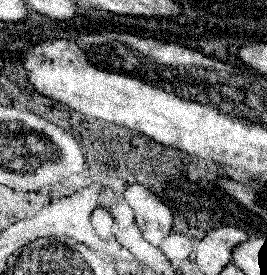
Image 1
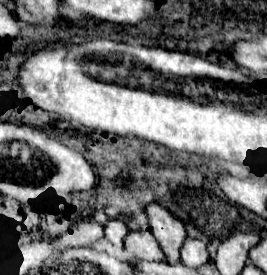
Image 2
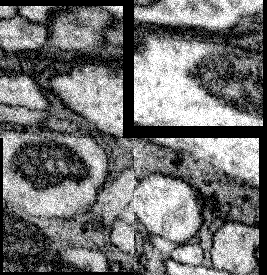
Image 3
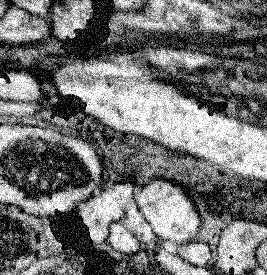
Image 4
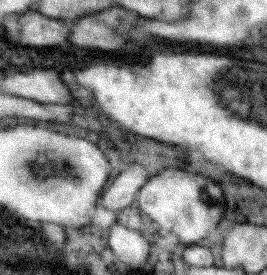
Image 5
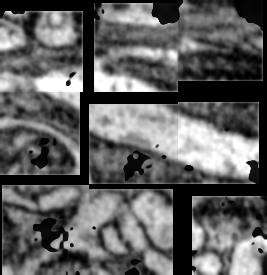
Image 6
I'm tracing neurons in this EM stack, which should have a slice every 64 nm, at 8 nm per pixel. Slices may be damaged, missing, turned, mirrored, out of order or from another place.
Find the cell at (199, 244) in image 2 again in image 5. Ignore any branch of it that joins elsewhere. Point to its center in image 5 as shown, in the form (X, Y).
(194, 258)

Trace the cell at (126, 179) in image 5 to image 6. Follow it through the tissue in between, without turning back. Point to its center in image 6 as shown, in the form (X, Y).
(85, 234)

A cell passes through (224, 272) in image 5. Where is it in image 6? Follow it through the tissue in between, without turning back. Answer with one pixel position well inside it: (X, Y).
(161, 266)

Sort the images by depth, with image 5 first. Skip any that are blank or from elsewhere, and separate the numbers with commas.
5, 3, 4, 6, 1, 2

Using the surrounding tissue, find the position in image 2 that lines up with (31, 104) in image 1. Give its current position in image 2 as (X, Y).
(42, 121)

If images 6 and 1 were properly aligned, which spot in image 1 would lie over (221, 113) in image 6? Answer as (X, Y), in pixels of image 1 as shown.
(225, 104)

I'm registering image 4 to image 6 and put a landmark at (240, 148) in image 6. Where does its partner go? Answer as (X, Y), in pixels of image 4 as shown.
(248, 138)

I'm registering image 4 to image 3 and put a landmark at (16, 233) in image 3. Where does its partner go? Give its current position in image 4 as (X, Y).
(14, 236)

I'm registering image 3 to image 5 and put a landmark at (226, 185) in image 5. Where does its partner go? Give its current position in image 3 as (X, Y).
(218, 185)

